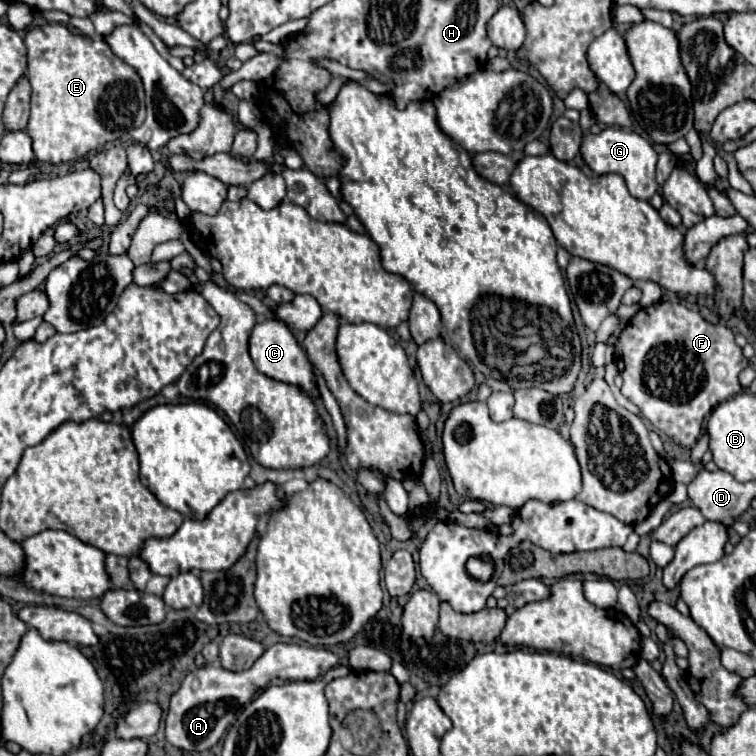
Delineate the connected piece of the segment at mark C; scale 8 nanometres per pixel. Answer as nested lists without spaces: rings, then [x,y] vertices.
[[[266,319],[254,325],[252,333],[250,333],[250,357],[256,365],[256,369],[272,379],[284,381],[284,383],[292,383],[292,385],[300,385],[306,393],[310,393],[312,397],[318,397],[318,387],[312,375],[312,365],[306,357],[306,353],[302,351],[302,347],[298,345],[296,337],[290,333],[288,325],[284,321],[276,321],[276,319]]]

